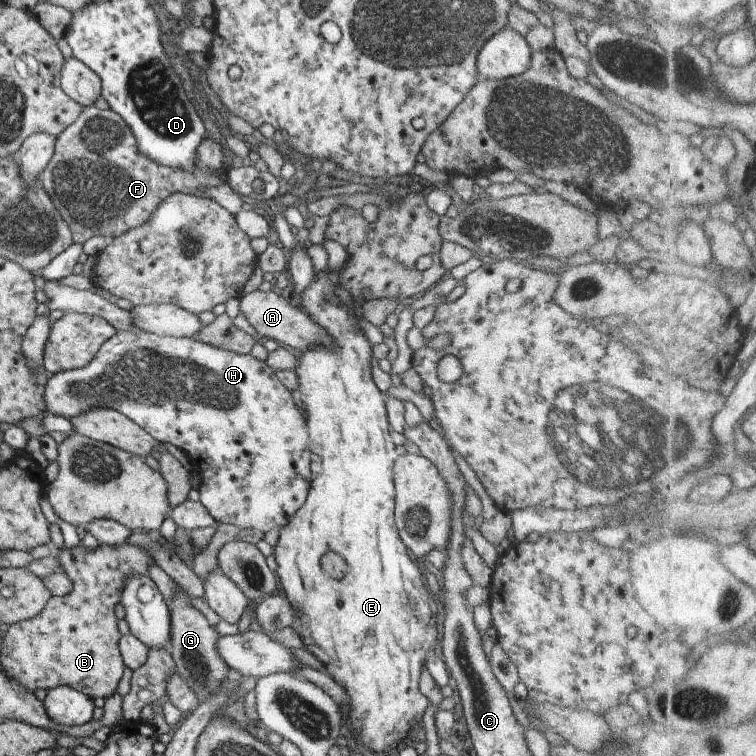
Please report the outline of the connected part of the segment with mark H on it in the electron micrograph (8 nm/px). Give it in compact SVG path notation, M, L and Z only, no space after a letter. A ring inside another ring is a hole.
M115 331L113 336L104 340L95 351L93 358L85 365L76 369L69 369L49 375L43 392L44 408L51 415L72 419L74 416L90 411L91 409L108 408L120 412L137 426L140 426L149 436L161 444L173 444L182 450L195 466L195 472L201 474L200 486L197 488L199 502L209 512L213 520L218 523L229 523L240 529L255 529L258 531L277 529L289 522L290 516L303 504L309 490L310 481L310 452L308 434L305 430L304 418L300 410L291 401L295 394L287 391L275 377L275 373L263 362L251 355L238 355L225 349L197 341L190 337L166 337L146 333L145 331Z

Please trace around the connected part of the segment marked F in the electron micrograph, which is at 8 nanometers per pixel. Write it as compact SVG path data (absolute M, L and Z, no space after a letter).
M92 105L83 107L80 116L55 138L51 159L39 174L38 180L50 203L69 228L73 243L82 246L88 239L95 236L101 236L105 242L111 242L117 235L140 227L149 220L156 206L173 193L195 195L202 199L209 198L205 195L205 188L225 182L226 167L221 148L222 142L214 142L211 138L204 136L197 145L195 164L190 171L166 167L154 163L137 150L133 133L117 113L113 113L110 109L99 110Z

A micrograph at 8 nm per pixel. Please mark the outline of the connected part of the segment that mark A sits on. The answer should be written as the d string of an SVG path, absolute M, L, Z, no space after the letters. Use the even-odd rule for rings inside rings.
M253 291L238 297L238 312L255 330L259 341L272 339L274 342L287 346L296 353L304 351L315 345L323 345L332 349L332 341L326 336L325 331L312 321L300 308L296 308L287 302L287 298L268 291Z

